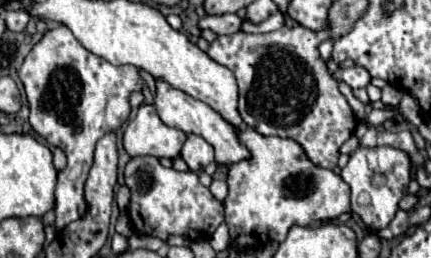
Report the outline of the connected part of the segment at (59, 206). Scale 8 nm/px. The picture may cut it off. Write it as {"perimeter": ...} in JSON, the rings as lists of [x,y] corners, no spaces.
{"perimeter":[[[59,25],[47,31],[25,57],[19,77],[25,85],[29,101],[29,123],[37,135],[51,145],[57,145],[67,155],[67,167],[57,177],[55,189],[55,227],[79,219],[85,213],[83,185],[93,163],[95,143],[109,131],[121,127],[129,113],[129,95],[141,91],[143,79],[133,65],[111,65],[105,59],[87,51],[71,33]]]}

